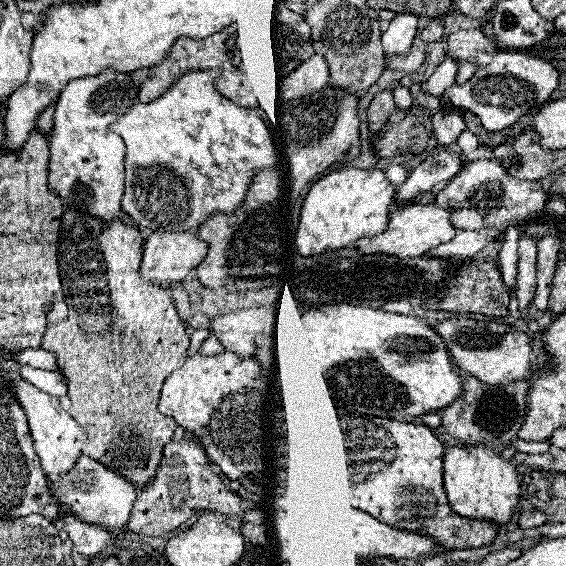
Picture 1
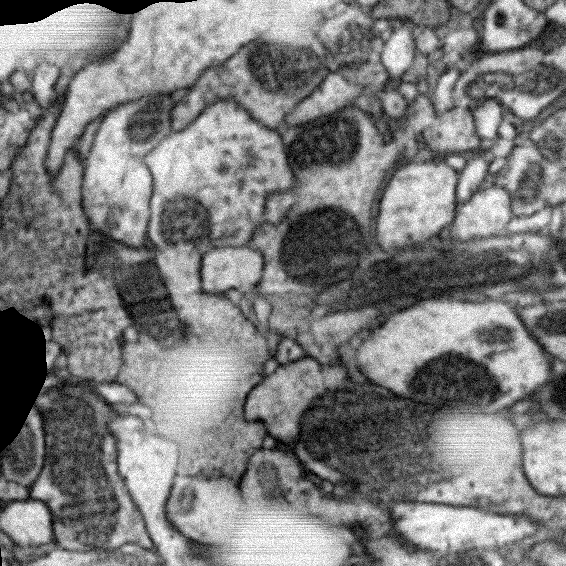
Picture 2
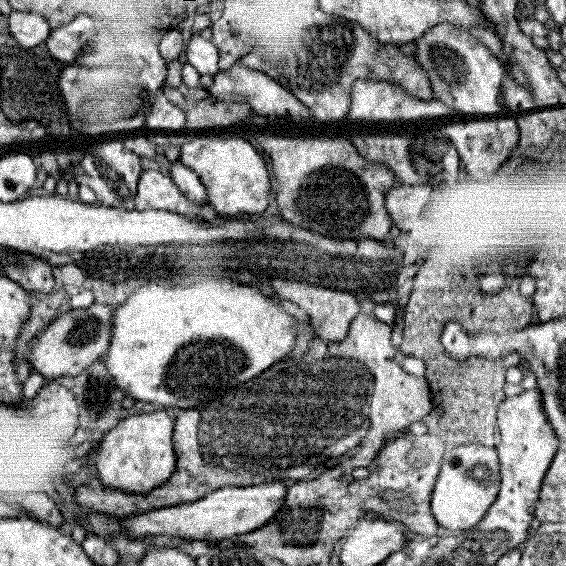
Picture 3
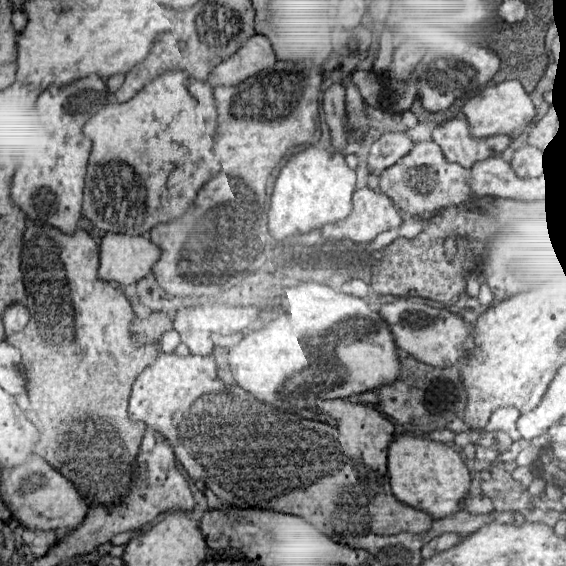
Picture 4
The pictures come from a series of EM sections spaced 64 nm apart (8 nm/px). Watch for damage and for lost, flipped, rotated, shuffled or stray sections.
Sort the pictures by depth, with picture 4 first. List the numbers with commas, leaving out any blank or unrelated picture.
4, 1, 2, 3

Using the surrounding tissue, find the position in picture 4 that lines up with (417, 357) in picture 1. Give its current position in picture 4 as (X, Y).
(371, 339)

